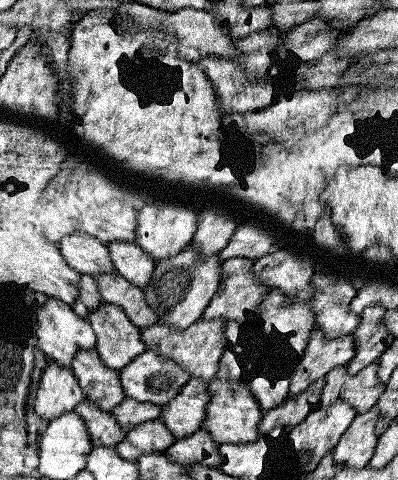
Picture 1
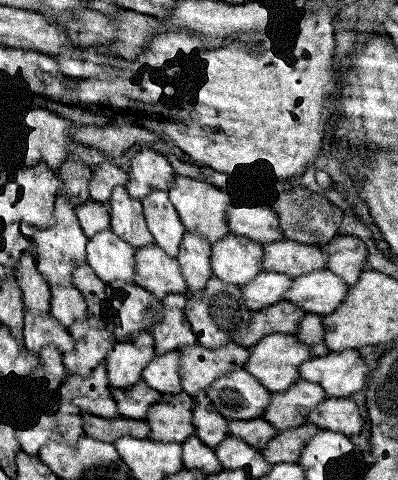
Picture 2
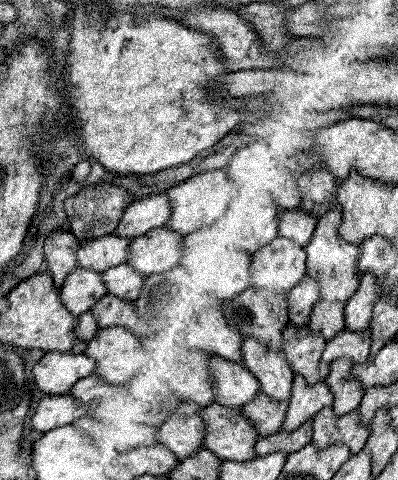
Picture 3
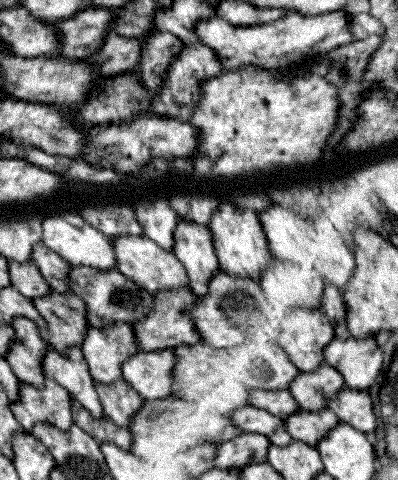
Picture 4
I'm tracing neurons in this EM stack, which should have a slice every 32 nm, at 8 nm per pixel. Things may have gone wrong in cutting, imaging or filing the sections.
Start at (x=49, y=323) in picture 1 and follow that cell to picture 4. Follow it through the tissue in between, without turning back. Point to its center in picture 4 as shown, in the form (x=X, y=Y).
(x=360, y=362)

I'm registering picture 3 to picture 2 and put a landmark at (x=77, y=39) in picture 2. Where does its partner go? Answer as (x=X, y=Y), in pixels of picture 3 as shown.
(x=331, y=33)

